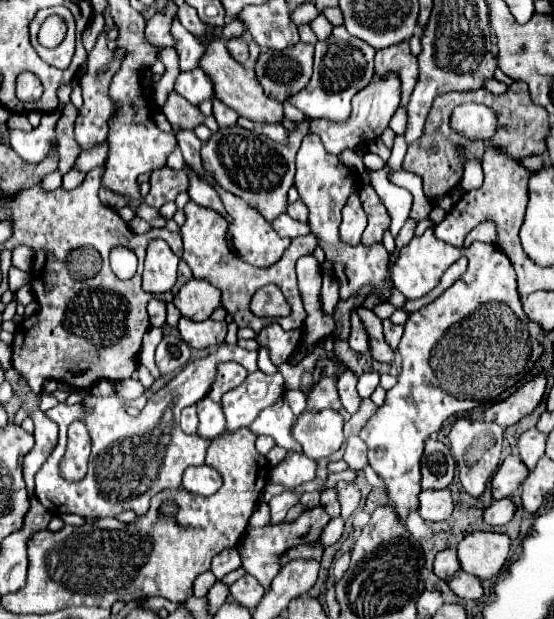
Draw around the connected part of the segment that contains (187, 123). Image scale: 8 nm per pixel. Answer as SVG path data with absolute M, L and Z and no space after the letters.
M169 92L167 102L163 106L163 114L167 116L167 120L173 126L173 132L181 132L181 130L193 130L199 124L209 126L211 130L215 130L215 120L205 118L199 108L193 108L183 96L177 96L177 92Z

